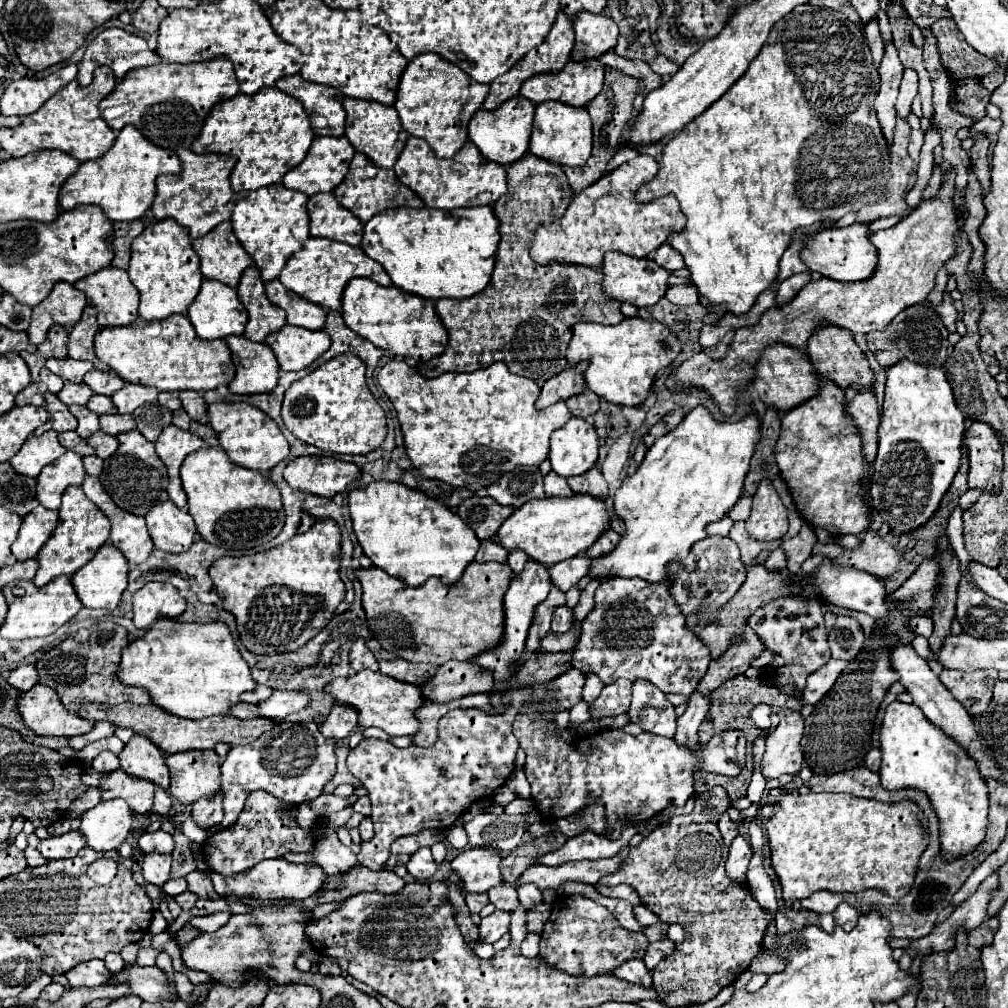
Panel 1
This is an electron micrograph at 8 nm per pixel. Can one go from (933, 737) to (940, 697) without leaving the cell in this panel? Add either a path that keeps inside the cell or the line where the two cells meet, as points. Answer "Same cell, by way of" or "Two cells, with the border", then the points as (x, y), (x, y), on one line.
Two cells, with the border (913, 704), (923, 711), (929, 722), (944, 729), (945, 734), (949, 738), (962, 745), (969, 758), (972, 758), (977, 763), (981, 776), (986, 779)

